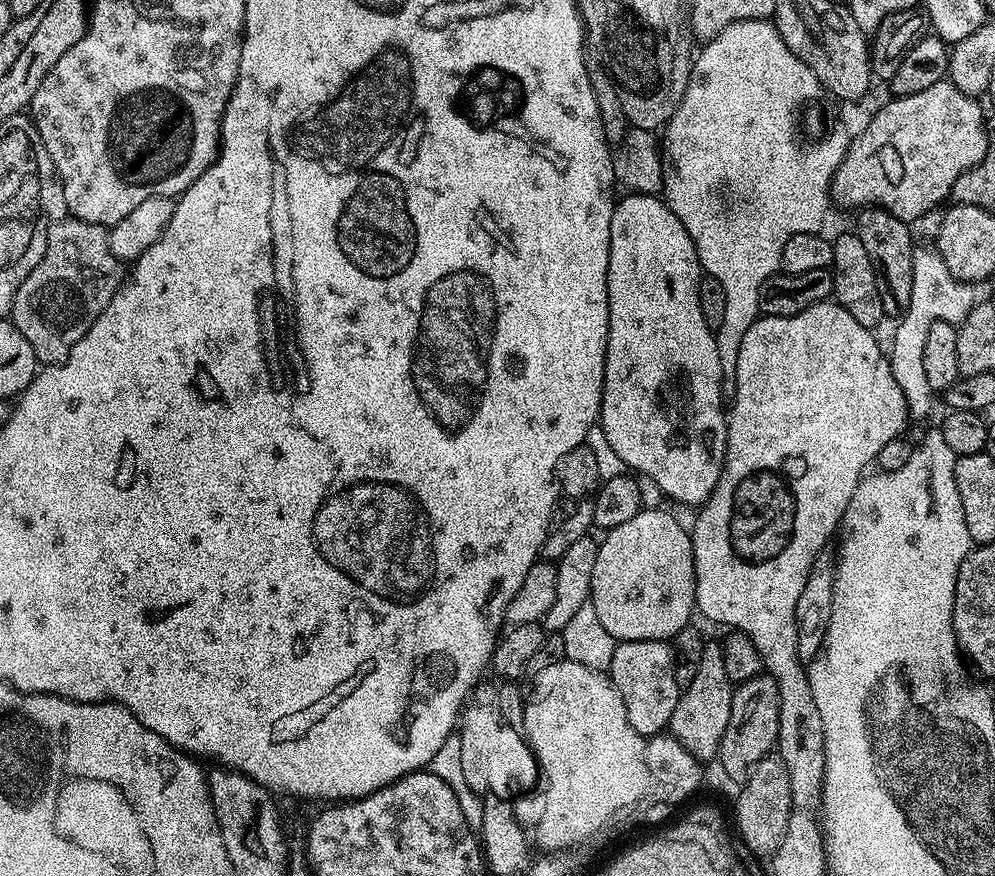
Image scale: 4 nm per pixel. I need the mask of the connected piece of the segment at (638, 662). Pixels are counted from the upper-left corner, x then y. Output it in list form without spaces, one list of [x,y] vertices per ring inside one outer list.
[[[625,640],[617,643],[610,679],[624,703],[630,726],[645,738],[659,736],[667,729],[681,689],[674,682],[671,647],[663,640]]]

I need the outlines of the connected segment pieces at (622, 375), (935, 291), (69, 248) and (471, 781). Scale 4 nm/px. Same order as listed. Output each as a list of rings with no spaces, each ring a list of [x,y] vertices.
[[[630,192],[613,205],[608,255],[608,341],[598,425],[628,470],[641,472],[641,477],[655,482],[668,500],[693,506],[706,503],[714,486],[718,486],[728,441],[716,333],[702,318],[702,306],[698,306],[701,279],[694,242],[661,197]]]
[[[913,247],[914,262],[912,285],[910,286],[910,302],[899,317],[900,325],[892,336],[892,352],[890,348],[890,363],[894,382],[898,382],[898,390],[906,400],[909,417],[928,416],[932,412],[932,396],[934,389],[926,382],[926,370],[922,367],[922,350],[926,346],[926,334],[935,324],[950,324],[959,326],[970,314],[972,305],[977,303],[978,296],[971,292],[969,285],[962,280],[955,280],[946,270],[946,262],[942,262],[935,247]]]
[[[75,218],[59,220],[50,226],[42,262],[38,262],[38,266],[30,270],[30,274],[14,294],[10,313],[12,325],[19,330],[22,338],[26,338],[26,342],[30,342],[30,347],[41,365],[63,364],[70,350],[86,335],[90,326],[94,326],[102,310],[106,310],[106,306],[125,280],[125,265],[110,250],[105,225],[82,222]]]
[[[477,686],[472,689],[458,717],[458,735],[461,740],[461,766],[465,784],[477,794],[515,798],[519,792],[528,792],[541,779],[540,765],[528,747],[523,735],[508,728],[498,715],[493,689]]]

